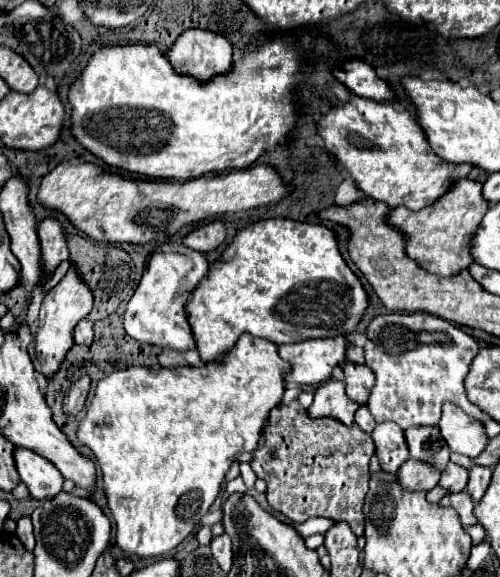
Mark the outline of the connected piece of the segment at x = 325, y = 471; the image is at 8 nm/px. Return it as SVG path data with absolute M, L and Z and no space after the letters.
M293 401L269 413L265 437L267 445L253 453L251 467L257 477L267 481L269 505L295 523L303 523L311 517L329 517L333 521L347 521L357 537L363 535L369 461L375 453L371 435L361 431L355 423L347 427L331 417L313 419Z

